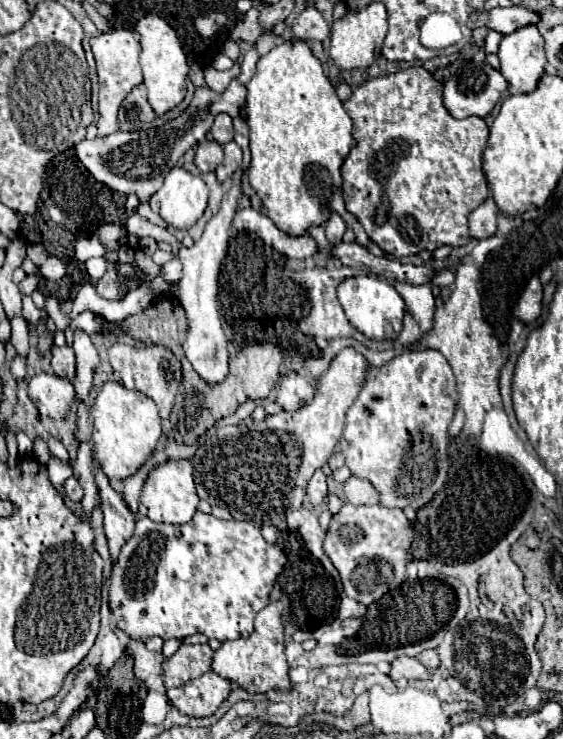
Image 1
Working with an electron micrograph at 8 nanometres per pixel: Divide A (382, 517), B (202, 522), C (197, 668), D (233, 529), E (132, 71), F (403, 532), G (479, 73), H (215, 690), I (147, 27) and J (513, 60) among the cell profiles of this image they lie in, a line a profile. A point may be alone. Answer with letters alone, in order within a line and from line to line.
A F
B D
C
E
G
H
I
J

